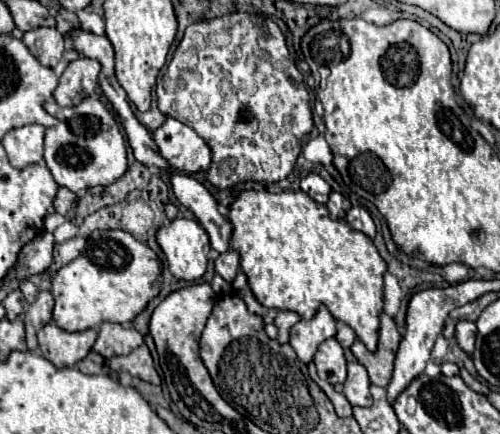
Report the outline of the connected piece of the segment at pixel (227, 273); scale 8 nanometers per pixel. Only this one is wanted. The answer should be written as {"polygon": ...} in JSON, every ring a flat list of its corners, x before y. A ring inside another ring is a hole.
{"polygon":[[233,249,215,259,215,273,219,273,227,283,233,283,237,271,239,271,239,255]]}

